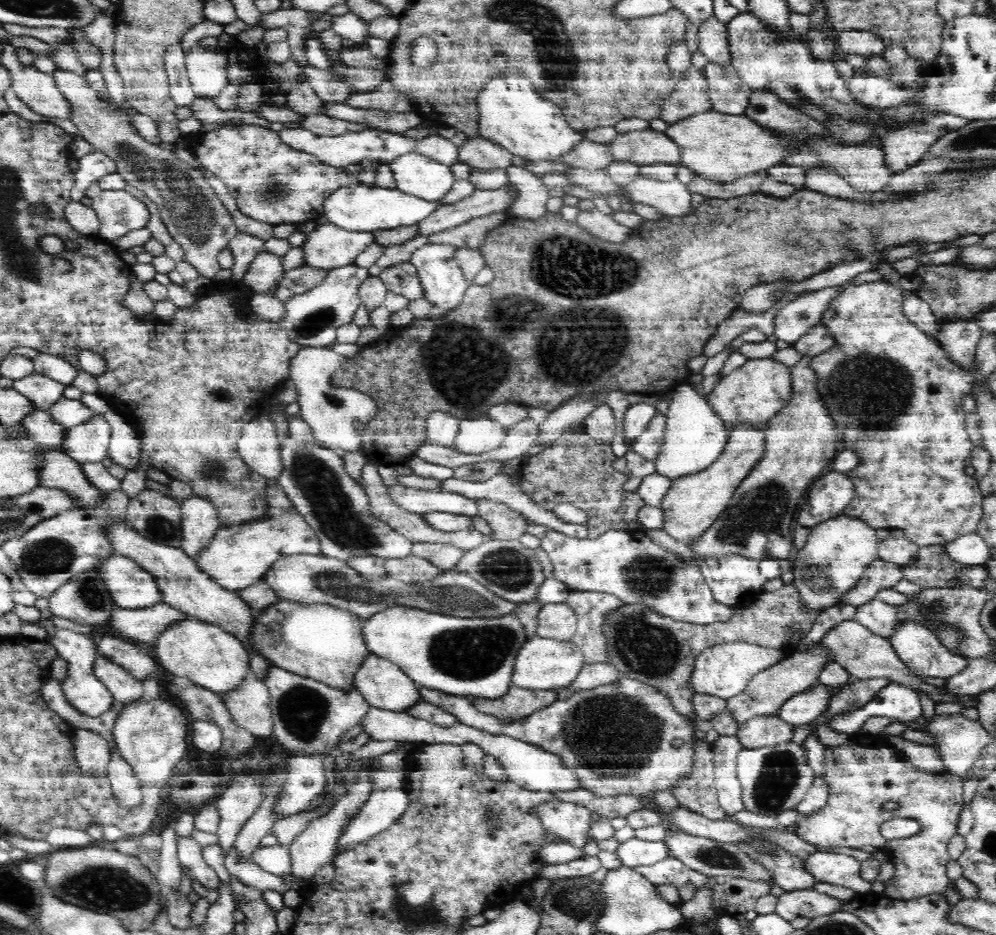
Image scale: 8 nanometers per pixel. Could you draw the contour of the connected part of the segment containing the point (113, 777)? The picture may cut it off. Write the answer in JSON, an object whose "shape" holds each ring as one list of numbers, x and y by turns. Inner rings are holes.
{"shape":[[115,747,111,752,107,777,120,807,129,809,142,803,142,783,134,777,133,767,122,758]]}

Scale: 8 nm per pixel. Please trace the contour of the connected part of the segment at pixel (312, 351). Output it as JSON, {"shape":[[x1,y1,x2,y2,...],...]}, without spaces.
{"shape":[[302,347,299,354,292,358,288,378,292,379,298,393,299,415,310,425,316,440,325,447,337,451,362,451,365,424,374,418,372,402,358,396,352,390,341,390,329,384,334,371,342,366,345,356,327,347]]}

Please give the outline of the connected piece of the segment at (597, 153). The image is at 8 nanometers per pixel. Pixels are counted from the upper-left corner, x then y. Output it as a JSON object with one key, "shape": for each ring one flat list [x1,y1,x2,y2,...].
{"shape":[[586,139,578,142,569,153,559,156,559,160,570,167,586,170,606,169,614,161,609,154,608,143]]}

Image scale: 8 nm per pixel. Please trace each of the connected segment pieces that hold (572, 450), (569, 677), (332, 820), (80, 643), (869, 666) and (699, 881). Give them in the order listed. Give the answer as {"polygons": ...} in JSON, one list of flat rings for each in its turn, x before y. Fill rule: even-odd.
{"polygons":[[[572,423,553,446,524,460,518,470,520,487,544,510,570,503,586,511,589,538,598,538,607,530,630,530,628,524,637,522,638,511,645,504,636,491,624,489,629,474,613,467,615,458,610,443,598,443,585,433,583,424]],[[532,636,520,648,516,656,511,683,528,690,561,690,576,681,585,665,581,650,570,640]],[[364,766,358,773,356,780,352,784,346,784,347,793,343,795,338,802,332,806,332,810,327,812,319,818,318,821,314,820,289,846,290,860,291,860,291,874,298,876,305,880,310,878,326,865,332,865,336,857,339,856,337,850,337,840,341,834,344,834,346,826,354,816,358,816,358,811,363,806,364,802,368,800,372,792,372,781,370,781,370,772,375,769,372,766]],[[56,627,54,634,51,635,50,642,60,657,68,661,68,677,61,683,61,688,70,705,81,714,91,718,98,718,98,716,106,714,113,705,114,697,106,689,106,686,94,676,93,668,97,655,97,645,92,638,88,634,80,634]],[[855,619,840,622,832,630,824,634,818,643,822,643,830,651,832,660,842,665,855,680,860,679,864,681,879,677,888,678,891,682,902,684,902,686,913,689,916,692,924,692,936,704,940,702,960,702,966,709,978,707,978,695,952,695,943,690,943,688,931,686,931,684,924,682,922,678,918,678,918,675,914,674,908,668,908,665,900,660,899,654,894,650,890,640,869,632,864,625,856,622]],[[670,856,656,862,656,864,642,865,634,869,656,886,661,884,674,885,677,889,683,884,690,883,694,886,694,893,700,887,710,887,711,890,714,882,713,878,688,868,683,862]]]}

